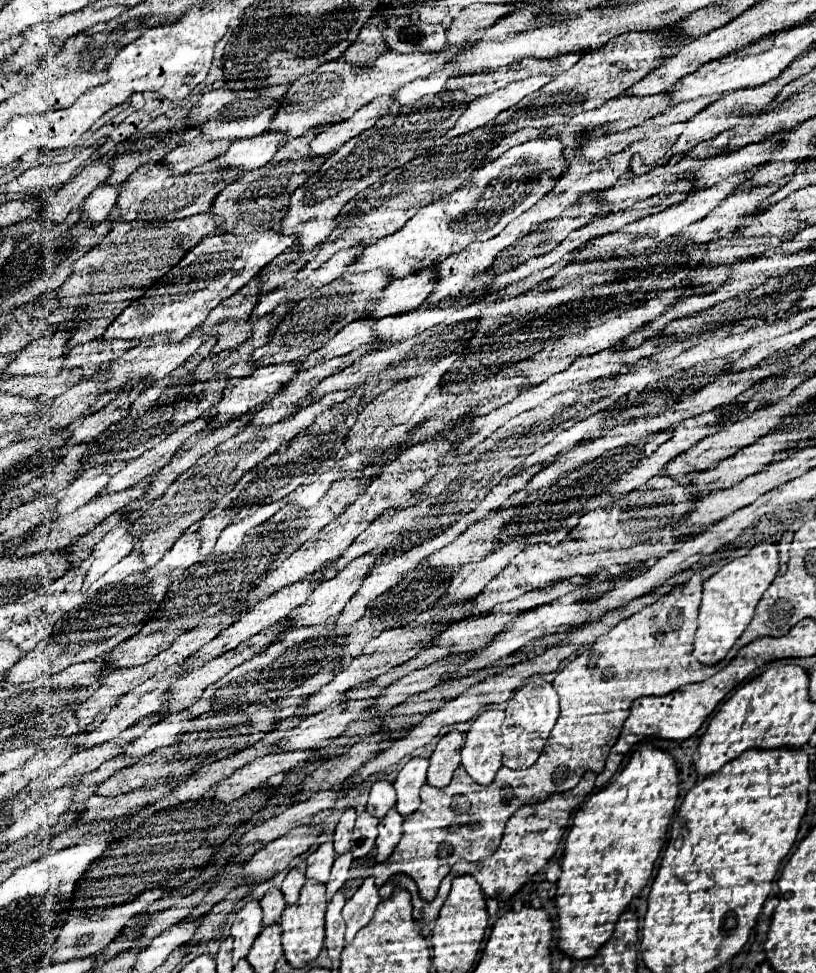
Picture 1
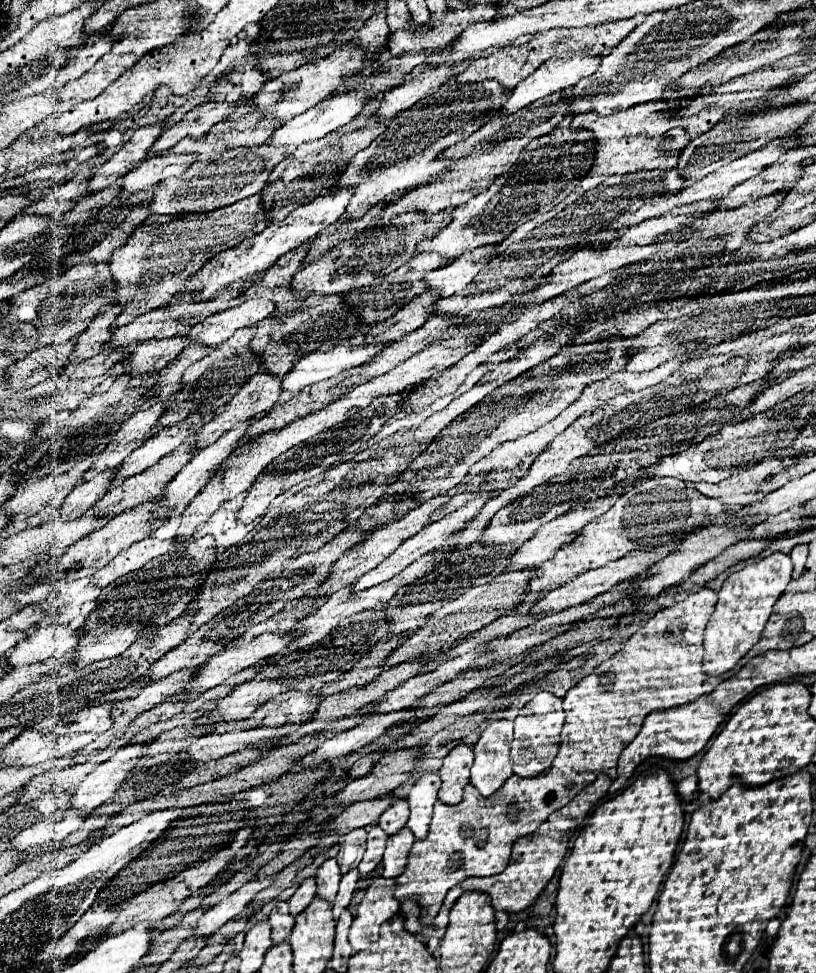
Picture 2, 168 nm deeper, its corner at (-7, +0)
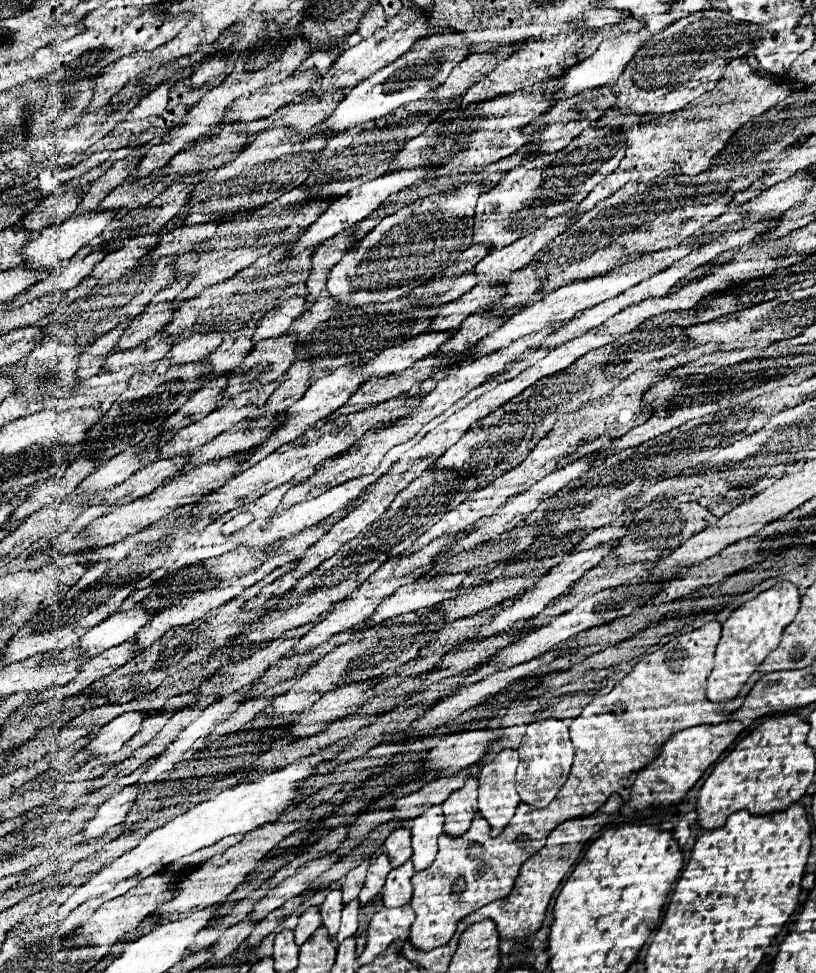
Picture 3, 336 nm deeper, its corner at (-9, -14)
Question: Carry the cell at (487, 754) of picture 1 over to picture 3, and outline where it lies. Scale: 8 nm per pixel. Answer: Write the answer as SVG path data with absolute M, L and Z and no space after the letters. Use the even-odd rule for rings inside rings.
M505 748L497 754L493 754L491 762L485 762L481 766L481 774L479 774L479 812L483 814L483 818L491 824L491 834L497 836L513 818L517 804L521 802L517 796L517 764L519 764L519 756L517 749Z

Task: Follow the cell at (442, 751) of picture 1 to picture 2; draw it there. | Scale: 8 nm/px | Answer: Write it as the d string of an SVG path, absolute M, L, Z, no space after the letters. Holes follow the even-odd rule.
M465 744L455 746L443 760L439 776L443 786L439 790L439 800L443 804L459 804L463 800L463 788L469 784L469 768L473 766L473 750Z

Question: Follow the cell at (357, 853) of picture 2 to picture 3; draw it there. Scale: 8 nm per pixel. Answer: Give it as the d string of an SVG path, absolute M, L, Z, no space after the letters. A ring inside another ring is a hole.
M363 858L355 868L351 868L347 872L347 876L343 878L343 886L341 886L341 892L343 892L343 902L347 904L347 900L353 900L359 896L359 890L361 890L361 884L365 880L365 872L367 872L367 866L369 866L369 858Z

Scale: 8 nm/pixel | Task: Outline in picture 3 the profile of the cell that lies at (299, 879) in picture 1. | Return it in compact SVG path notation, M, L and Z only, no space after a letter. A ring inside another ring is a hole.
M311 906L307 908L301 916L299 916L299 924L295 928L295 942L297 944L303 944L313 932L315 928L321 926L321 914L319 914L319 908L317 906Z

